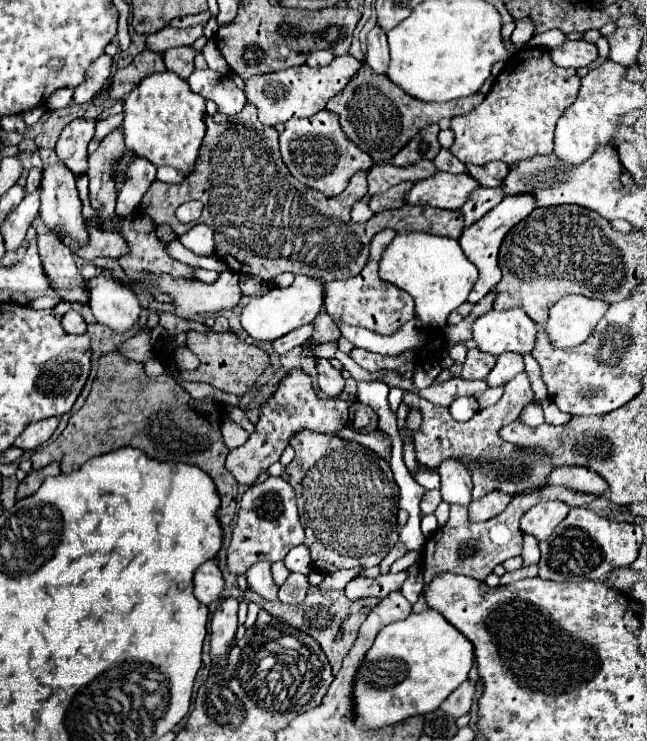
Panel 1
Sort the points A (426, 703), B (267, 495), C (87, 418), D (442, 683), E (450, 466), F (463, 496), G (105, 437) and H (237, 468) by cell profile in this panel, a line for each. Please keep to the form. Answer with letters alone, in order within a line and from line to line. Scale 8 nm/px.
A D
B
C G
E F
H

